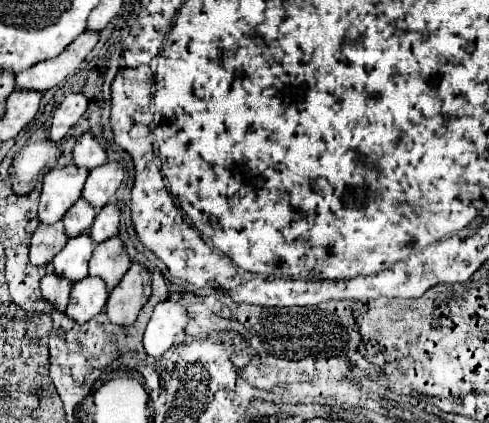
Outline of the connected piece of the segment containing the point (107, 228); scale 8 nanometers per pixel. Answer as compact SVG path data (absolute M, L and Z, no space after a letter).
M111 200L109 204L105 204L99 214L95 216L95 222L91 226L91 238L95 244L117 236L117 228L119 228L119 214L121 214L121 204L117 200Z

